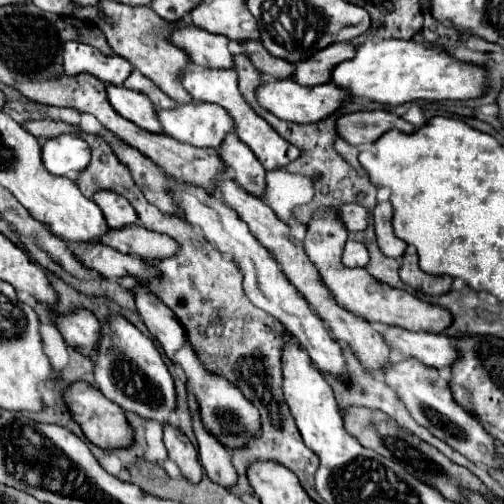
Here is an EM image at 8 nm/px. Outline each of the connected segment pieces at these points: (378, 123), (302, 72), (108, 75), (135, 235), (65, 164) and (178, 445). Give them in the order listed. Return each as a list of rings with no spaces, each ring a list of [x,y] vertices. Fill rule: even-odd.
[[[386,110],[352,112],[338,118],[338,134],[352,146],[360,146],[360,144],[364,146],[368,142],[376,142],[382,134],[386,134],[392,128],[404,134],[412,134],[416,130],[410,122]]]
[[[352,42],[328,46],[326,50],[320,50],[318,54],[314,54],[314,58],[308,58],[306,62],[298,62],[296,74],[292,76],[292,80],[302,86],[326,84],[326,82],[330,82],[332,70],[338,64],[352,60],[354,54],[356,54],[356,46]]]
[[[66,42],[64,46],[64,72],[68,76],[88,72],[104,84],[120,86],[132,74],[130,62],[118,56],[104,56],[96,48],[82,42]]]
[[[128,224],[122,230],[108,230],[100,238],[102,244],[122,252],[122,254],[138,254],[142,258],[168,258],[178,252],[178,244],[166,234],[150,232],[138,224]]]
[[[60,134],[42,144],[42,162],[50,174],[62,176],[70,170],[84,170],[90,162],[90,148],[78,134]]]
[[[164,422],[164,444],[168,456],[178,464],[182,476],[194,484],[200,482],[202,466],[198,464],[198,452],[186,438],[186,434],[172,422]]]

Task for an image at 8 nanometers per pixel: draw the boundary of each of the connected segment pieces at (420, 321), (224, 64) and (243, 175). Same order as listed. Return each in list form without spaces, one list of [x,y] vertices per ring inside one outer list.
[[[336,208],[322,210],[320,216],[312,216],[312,220],[306,226],[306,238],[304,238],[304,250],[308,258],[318,266],[318,272],[322,274],[322,280],[326,286],[330,286],[330,292],[346,310],[352,314],[358,314],[360,318],[366,318],[370,322],[382,322],[388,326],[400,326],[406,330],[426,330],[426,332],[444,332],[452,324],[452,314],[440,306],[426,300],[420,300],[418,296],[408,294],[406,290],[390,288],[376,278],[372,278],[364,268],[346,268],[342,266],[342,250],[348,240],[348,230],[342,224]]]
[[[176,22],[176,30],[172,34],[174,44],[182,46],[188,52],[190,60],[204,68],[234,68],[234,58],[228,50],[228,38],[218,34],[206,34],[192,24],[184,26],[184,22]]]
[[[230,134],[230,138],[226,138],[226,142],[222,144],[220,154],[222,154],[222,158],[226,158],[226,166],[230,166],[234,180],[246,192],[264,200],[264,188],[266,188],[264,176],[266,174],[262,170],[262,164],[258,162],[258,158],[254,158],[254,152],[244,142],[240,142],[238,136]]]

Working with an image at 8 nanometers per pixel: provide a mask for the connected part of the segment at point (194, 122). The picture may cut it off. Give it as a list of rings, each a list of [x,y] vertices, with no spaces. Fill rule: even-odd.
[[[180,104],[174,110],[158,110],[166,136],[196,148],[220,148],[226,134],[234,132],[232,116],[216,104]]]

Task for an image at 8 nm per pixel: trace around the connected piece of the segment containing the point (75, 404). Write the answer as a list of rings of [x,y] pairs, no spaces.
[[[74,382],[70,388],[64,390],[64,402],[68,406],[68,412],[72,414],[74,422],[82,428],[84,436],[104,450],[118,450],[132,444],[132,428],[124,418],[124,410],[120,406],[114,406],[110,400],[102,396],[102,392],[88,382]]]

